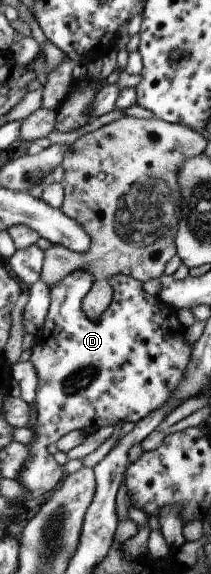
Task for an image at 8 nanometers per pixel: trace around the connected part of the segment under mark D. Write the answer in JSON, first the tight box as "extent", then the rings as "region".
{"extent":[18,270,194,500],"region":[[[78,270],[66,276],[60,284],[51,288],[51,307],[47,318],[47,328],[36,339],[31,350],[29,361],[38,372],[39,387],[36,395],[37,422],[32,442],[27,444],[32,450],[30,460],[26,462],[24,470],[20,472],[18,480],[30,492],[28,500],[40,496],[45,497],[59,487],[66,477],[65,468],[55,455],[48,452],[48,445],[58,442],[72,430],[86,430],[86,428],[109,427],[126,422],[140,422],[158,408],[162,408],[172,392],[182,384],[186,376],[188,364],[192,360],[194,344],[186,342],[186,327],[179,319],[179,311],[174,310],[170,304],[162,302],[160,295],[148,294],[144,290],[143,282],[133,276],[117,274],[110,278],[114,291],[114,300],[110,308],[98,318],[90,320],[84,312],[84,298],[92,288],[94,276],[86,270]]]}

